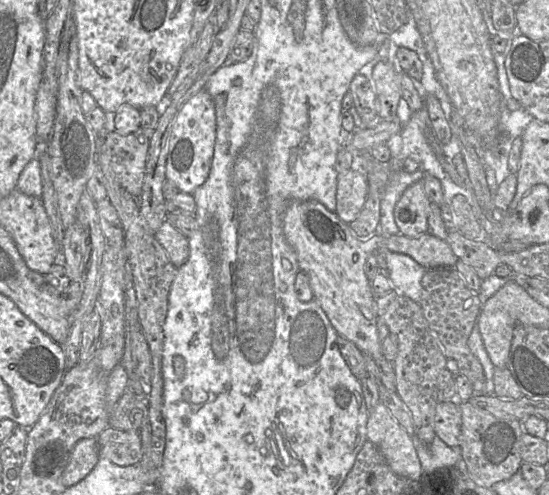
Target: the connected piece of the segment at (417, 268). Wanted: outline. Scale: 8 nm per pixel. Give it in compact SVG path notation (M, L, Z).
M378 248L377 252L383 252L386 257L388 278L393 289L420 304L421 281L427 270L406 254L392 252L387 248Z

